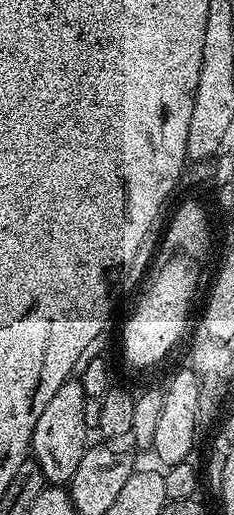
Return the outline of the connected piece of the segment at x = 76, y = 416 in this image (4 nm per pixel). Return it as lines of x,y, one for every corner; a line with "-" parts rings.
68,379
60,386
60,390
56,390
56,394
52,394
40,418
36,418
36,430
30,439
30,452
33,459
37,460
41,466
47,481
53,485
69,483
76,467
80,464
80,458
84,458
86,453
88,447
88,441
86,441
88,428
84,424
86,400
87,396
82,389
81,379

